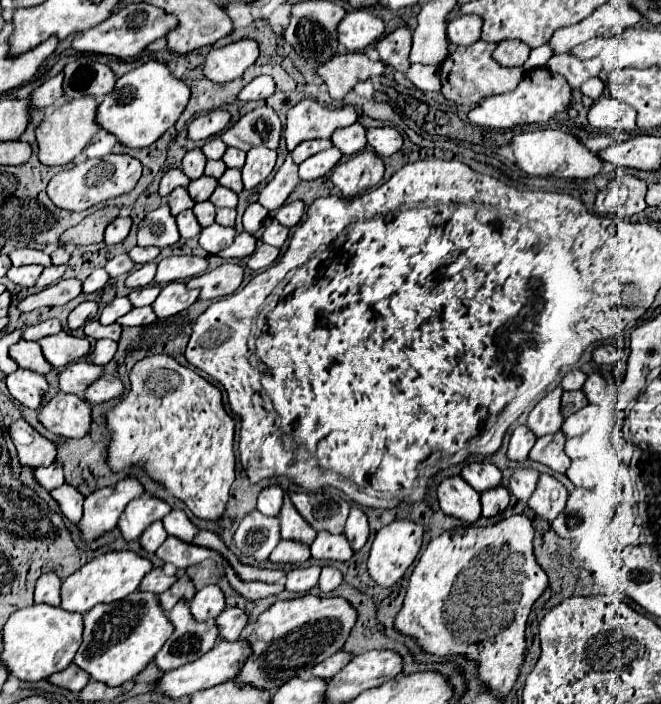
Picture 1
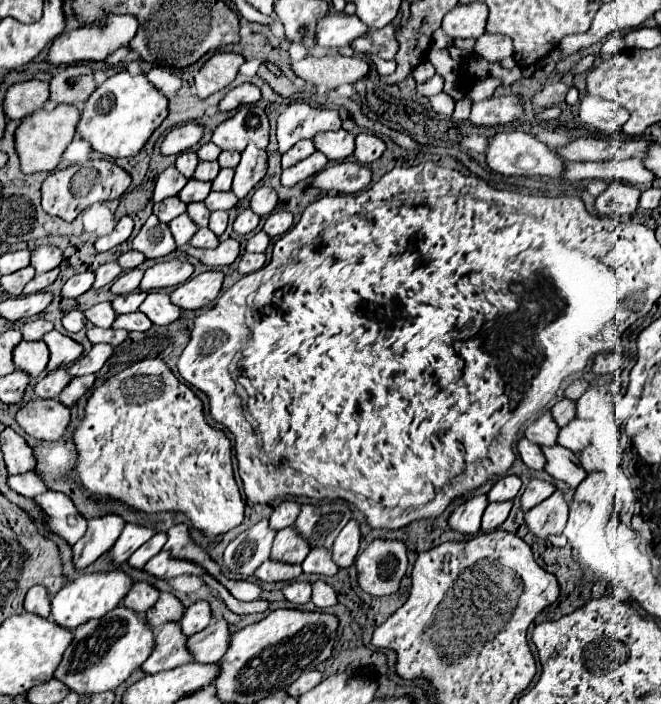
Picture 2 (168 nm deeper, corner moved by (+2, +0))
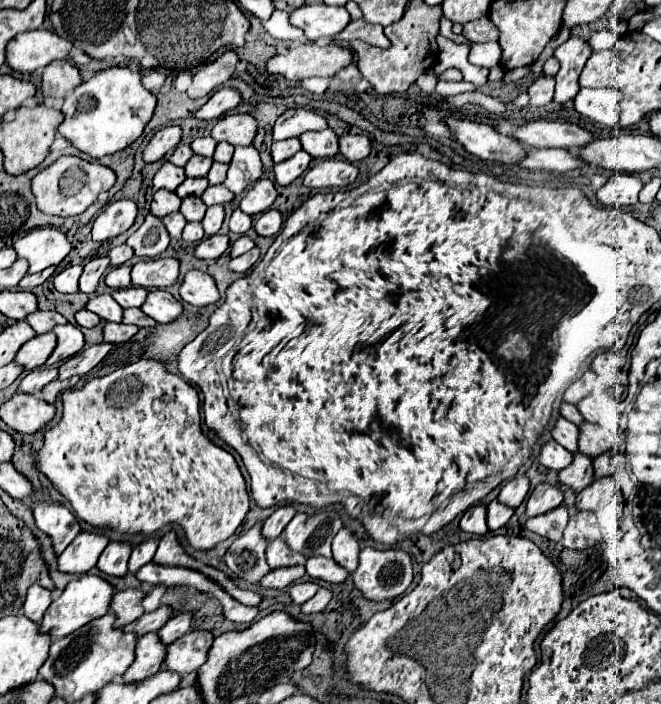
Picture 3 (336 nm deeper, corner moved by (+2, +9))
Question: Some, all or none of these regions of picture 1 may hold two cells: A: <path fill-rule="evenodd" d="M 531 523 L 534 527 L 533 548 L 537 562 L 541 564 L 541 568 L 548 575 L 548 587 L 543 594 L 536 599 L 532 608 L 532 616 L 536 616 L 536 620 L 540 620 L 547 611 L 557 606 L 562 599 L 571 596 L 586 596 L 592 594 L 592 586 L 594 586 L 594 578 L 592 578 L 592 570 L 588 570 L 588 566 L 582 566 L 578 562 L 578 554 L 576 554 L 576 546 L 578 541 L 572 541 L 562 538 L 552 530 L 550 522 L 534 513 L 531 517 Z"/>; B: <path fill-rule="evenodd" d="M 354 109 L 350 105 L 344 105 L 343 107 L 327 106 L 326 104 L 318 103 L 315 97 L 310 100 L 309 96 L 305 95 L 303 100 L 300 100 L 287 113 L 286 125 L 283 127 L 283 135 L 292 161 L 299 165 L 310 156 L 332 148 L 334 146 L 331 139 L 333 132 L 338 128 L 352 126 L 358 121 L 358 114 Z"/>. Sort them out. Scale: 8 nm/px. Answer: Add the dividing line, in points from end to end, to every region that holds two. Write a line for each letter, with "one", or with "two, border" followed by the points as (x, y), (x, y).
A: one
B: two, border (330, 139), (305, 139), (290, 154)

